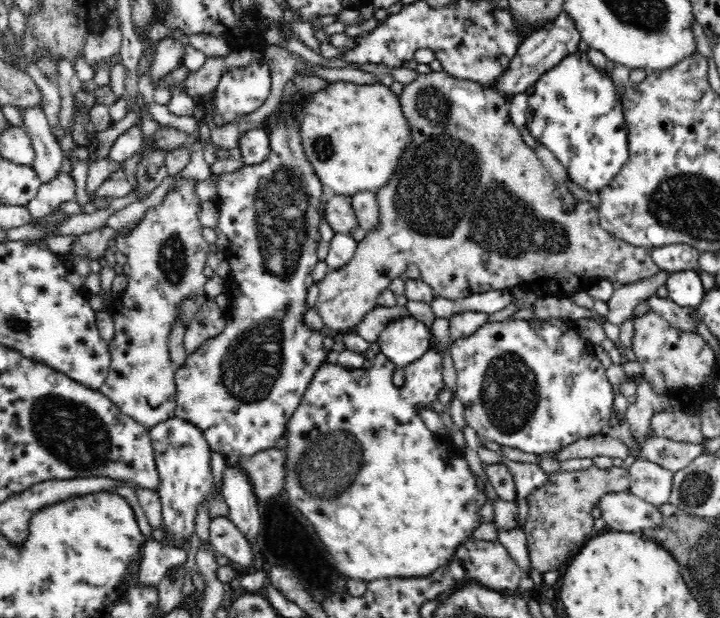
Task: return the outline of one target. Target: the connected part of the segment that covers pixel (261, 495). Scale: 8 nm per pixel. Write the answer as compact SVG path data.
M284 449L262 450L250 457L240 458L241 466L252 479L258 500L272 498L284 489L289 451Z

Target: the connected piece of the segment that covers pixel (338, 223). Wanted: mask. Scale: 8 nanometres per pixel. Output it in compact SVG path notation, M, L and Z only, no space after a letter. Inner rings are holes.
M330 195L326 203L322 208L322 218L326 219L332 229L335 232L352 235L354 228L358 228L358 217L356 217L356 211L352 207L352 201L349 197L343 197L342 195Z

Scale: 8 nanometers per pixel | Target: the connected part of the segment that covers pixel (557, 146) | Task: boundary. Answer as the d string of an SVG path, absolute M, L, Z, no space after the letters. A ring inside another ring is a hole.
M581 51L570 54L560 60L552 70L542 74L534 83L533 91L528 94L526 119L530 136L545 146L567 172L567 180L576 184L580 190L588 194L599 193L616 176L619 168L629 158L627 149L628 128L624 125L620 99L614 93L614 85L610 82L608 72L600 73Z

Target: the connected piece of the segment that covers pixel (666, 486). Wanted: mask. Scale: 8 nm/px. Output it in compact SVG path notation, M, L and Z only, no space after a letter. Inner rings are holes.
M639 458L629 468L629 475L629 492L656 506L668 503L673 486L673 477L669 470L649 458Z

